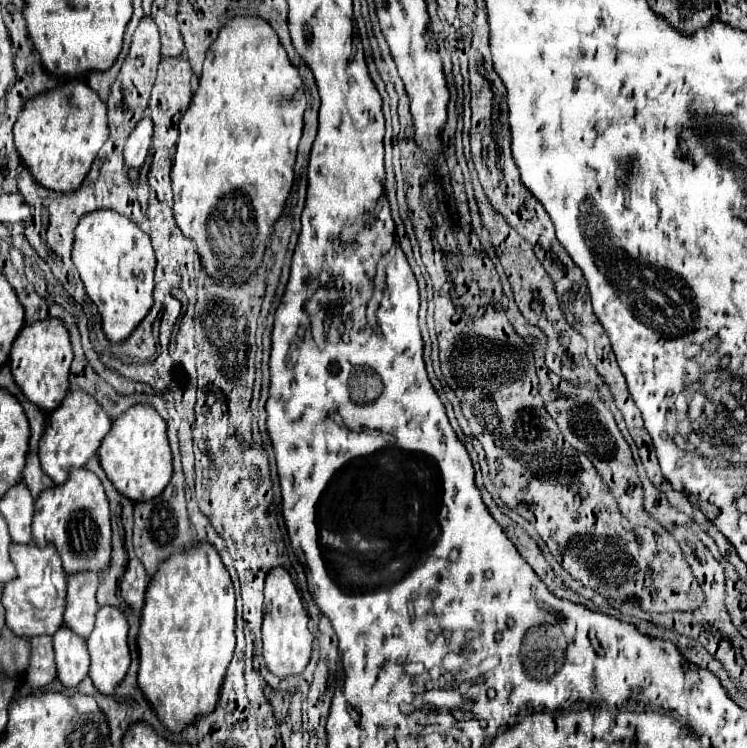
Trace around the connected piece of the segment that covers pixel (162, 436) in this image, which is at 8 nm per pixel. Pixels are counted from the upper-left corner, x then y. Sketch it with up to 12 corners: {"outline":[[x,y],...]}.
{"outline":[[132,405],[98,449],[112,485],[150,501],[172,477],[166,423]]}

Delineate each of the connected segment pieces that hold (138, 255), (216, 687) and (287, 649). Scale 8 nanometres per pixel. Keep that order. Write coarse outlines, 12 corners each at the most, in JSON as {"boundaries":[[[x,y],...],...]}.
{"boundaries":[[[120,213],[80,219],[72,261],[106,337],[152,307],[150,237]],[[212,543],[160,565],[138,685],[168,729],[214,711],[234,587]],[[284,567],[264,585],[264,661],[272,675],[300,675],[312,633]]]}

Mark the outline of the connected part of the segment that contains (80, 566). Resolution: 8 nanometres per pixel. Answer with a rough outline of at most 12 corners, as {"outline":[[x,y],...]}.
{"outline":[[92,471],[34,503],[36,545],[68,575],[110,563],[108,499]]}

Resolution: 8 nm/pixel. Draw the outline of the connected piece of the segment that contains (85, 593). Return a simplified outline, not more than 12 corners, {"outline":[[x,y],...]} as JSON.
{"outline":[[98,573],[68,577],[64,625],[82,639],[94,629]]}

